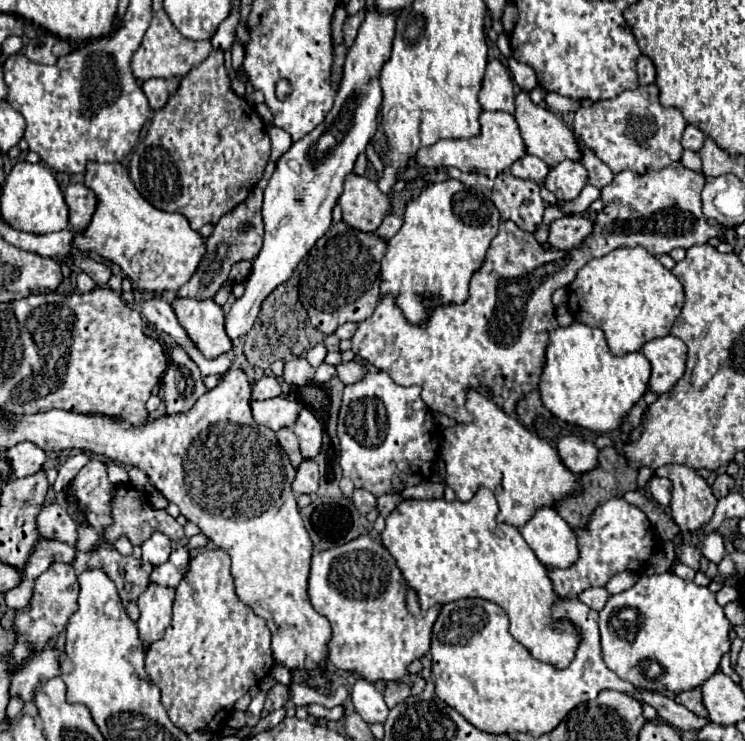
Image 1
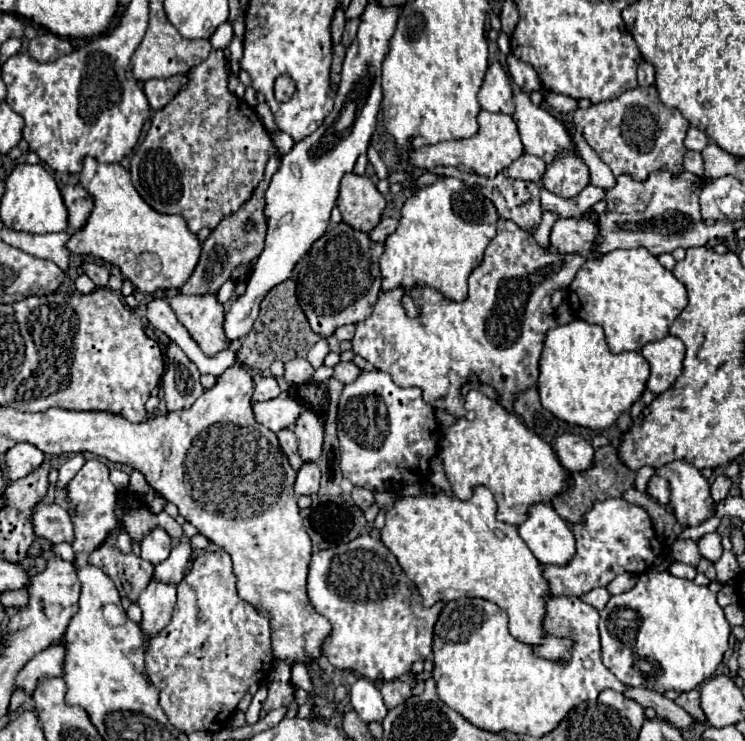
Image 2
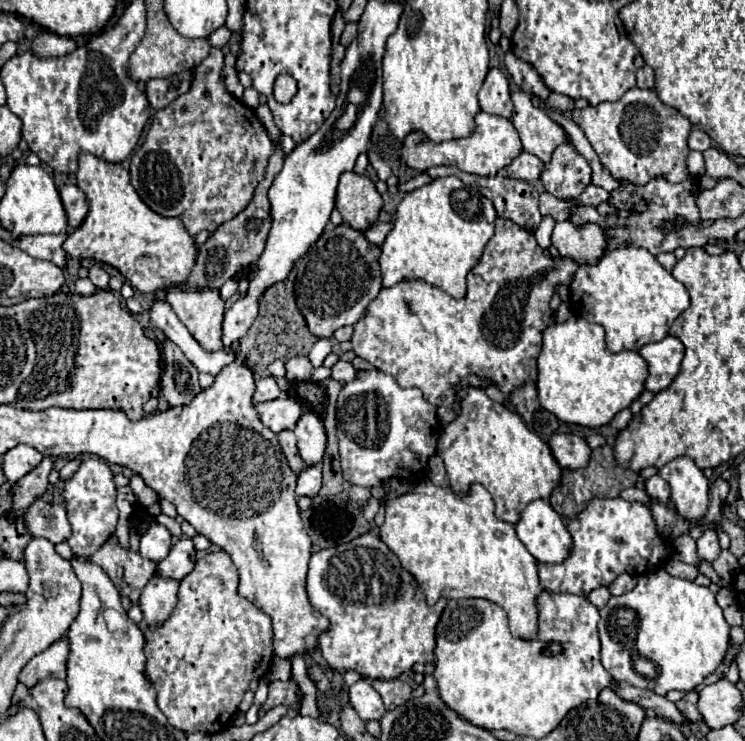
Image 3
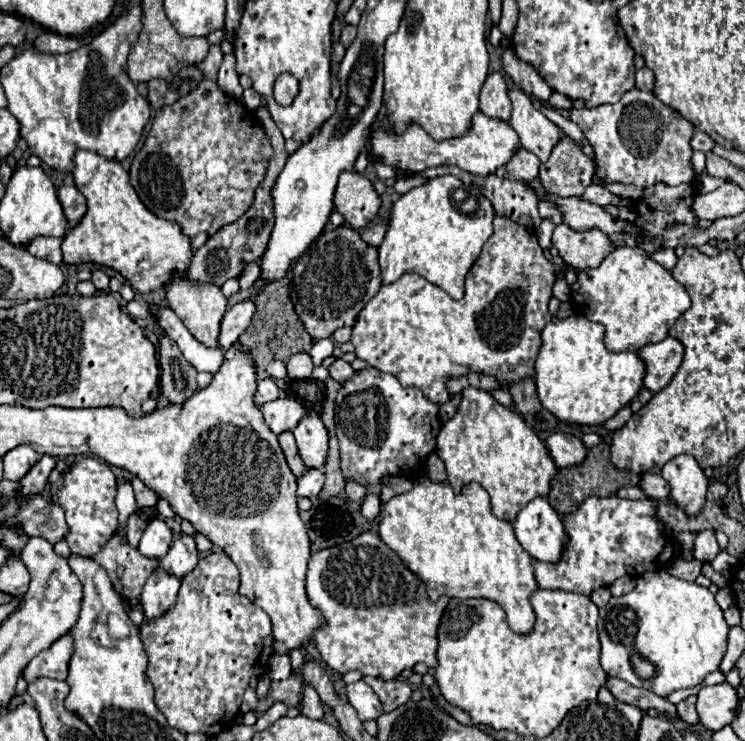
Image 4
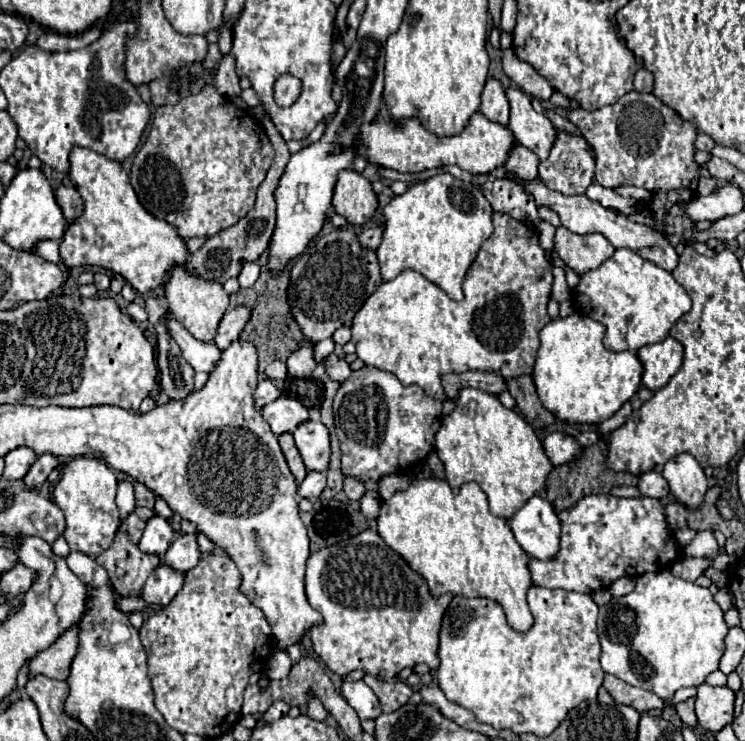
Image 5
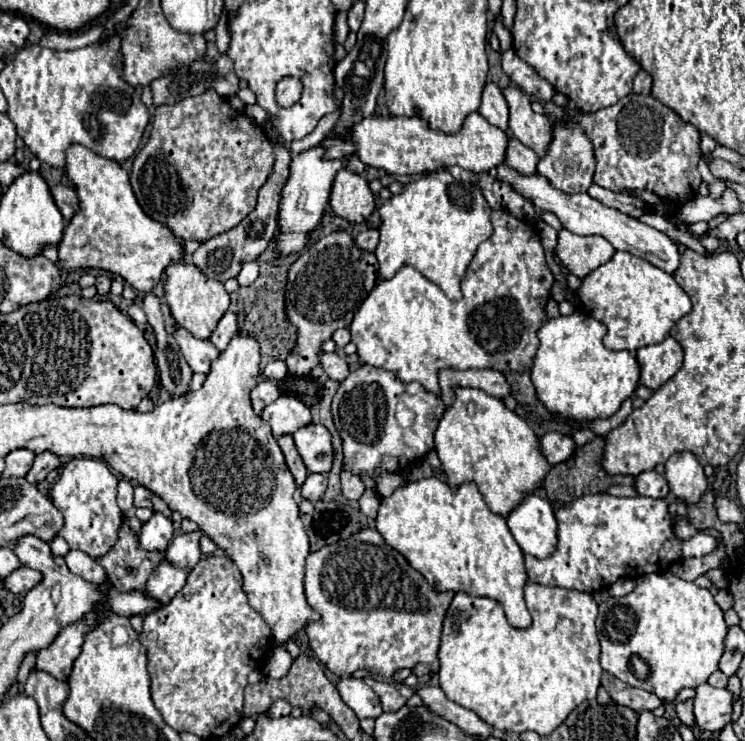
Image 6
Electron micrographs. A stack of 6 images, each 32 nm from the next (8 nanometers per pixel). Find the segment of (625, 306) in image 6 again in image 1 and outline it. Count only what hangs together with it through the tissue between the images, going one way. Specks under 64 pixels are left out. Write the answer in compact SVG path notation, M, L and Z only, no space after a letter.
M640 246L618 248L608 256L590 260L586 266L578 270L574 282L568 286L568 308L574 320L600 328L606 334L606 342L614 356L638 352L646 342L668 336L674 320L682 310L682 304L684 304L684 292L678 278L670 270L666 270L656 256L652 256L648 250Z

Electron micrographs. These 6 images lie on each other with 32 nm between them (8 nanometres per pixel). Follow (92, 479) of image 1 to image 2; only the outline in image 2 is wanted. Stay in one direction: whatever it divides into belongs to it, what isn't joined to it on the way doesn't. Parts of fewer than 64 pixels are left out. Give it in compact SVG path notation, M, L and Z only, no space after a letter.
M90 458L86 460L86 464L80 468L80 472L72 478L72 482L68 484L68 498L76 510L76 514L72 516L74 522L74 532L76 538L72 542L74 552L94 552L108 536L108 532L116 526L116 494L118 488L110 482L108 478L108 466L102 460Z

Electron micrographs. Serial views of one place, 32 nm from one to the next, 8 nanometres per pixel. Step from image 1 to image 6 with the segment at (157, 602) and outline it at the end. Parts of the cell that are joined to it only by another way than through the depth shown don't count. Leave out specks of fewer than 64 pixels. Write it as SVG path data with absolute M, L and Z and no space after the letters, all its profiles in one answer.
M162 560L150 574L144 592L148 592L152 600L168 604L168 600L172 600L172 596L176 596L176 592L182 590L182 586L186 584L188 572L190 572L188 568L176 568L170 562Z

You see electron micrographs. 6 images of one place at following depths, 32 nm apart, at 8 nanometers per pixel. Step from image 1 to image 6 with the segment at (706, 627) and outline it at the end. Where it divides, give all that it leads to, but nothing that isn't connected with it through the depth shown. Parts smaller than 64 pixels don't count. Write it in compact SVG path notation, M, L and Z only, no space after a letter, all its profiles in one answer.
M668 570L638 578L638 584L630 594L622 598L610 598L608 602L600 604L596 628L602 646L602 668L630 686L654 692L664 702L672 702L682 688L696 688L704 684L708 676L718 670L718 662L724 652L724 638L728 632L722 610L714 602L710 590L700 588L694 582L686 582Z

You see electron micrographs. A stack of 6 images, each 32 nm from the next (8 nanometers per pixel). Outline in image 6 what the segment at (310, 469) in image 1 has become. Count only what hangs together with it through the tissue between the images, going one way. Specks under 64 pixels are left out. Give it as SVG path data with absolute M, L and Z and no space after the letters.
M310 474L300 488L302 498L310 502L318 502L326 490L326 476L324 474Z

